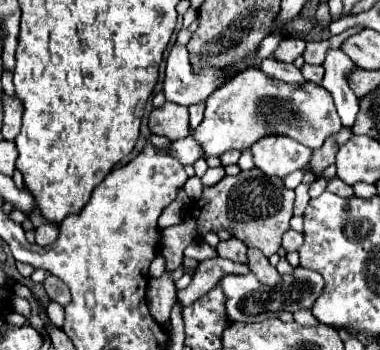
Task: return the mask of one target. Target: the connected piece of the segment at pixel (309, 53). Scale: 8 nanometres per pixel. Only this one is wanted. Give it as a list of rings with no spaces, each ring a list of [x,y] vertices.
[[[356,26],[342,32],[342,34],[338,34],[338,36],[330,36],[328,40],[318,40],[318,42],[312,40],[312,42],[308,42],[308,44],[306,44],[306,50],[304,50],[304,62],[308,62],[308,64],[322,64],[328,50],[340,48],[340,44],[342,44],[346,38],[360,32],[360,30],[363,30],[363,28]]]

